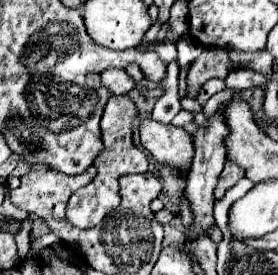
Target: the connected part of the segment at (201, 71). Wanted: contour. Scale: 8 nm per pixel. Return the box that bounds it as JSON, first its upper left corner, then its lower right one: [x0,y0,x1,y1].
[188,48,246,98]

